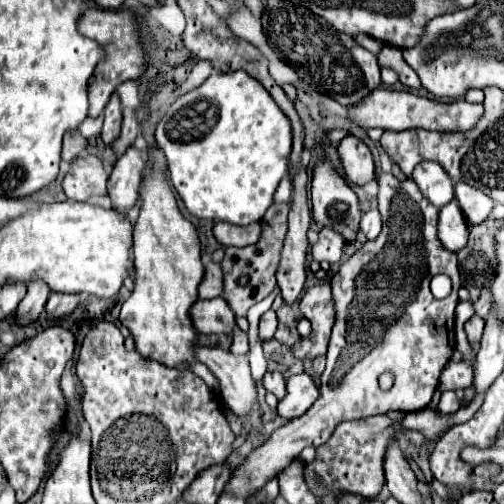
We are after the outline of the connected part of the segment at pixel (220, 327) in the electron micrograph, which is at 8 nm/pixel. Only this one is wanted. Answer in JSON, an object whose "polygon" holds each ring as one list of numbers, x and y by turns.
{"polygon":[[222,297,196,301,190,307,190,319,192,319,192,327,204,335,210,335,210,333,230,335,236,325,234,313]]}

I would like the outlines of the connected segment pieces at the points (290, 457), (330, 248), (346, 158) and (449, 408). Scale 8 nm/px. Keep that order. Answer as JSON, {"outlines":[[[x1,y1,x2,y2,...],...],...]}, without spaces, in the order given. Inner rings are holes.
{"outlines":[[[380,173,378,177,378,211,382,215,384,227,382,233,366,241,360,251,356,251,346,263,340,265,340,271,332,277,332,295,336,303,336,323,332,329,332,339,326,353,326,369,322,373,320,397,316,403,298,419,288,421,284,427,276,429,260,447,256,447,242,465,238,465,222,493,248,499,260,491,270,479,274,479,282,469,286,469,304,447,320,447,330,439,336,425,350,419,366,419,370,415,380,415,386,411,420,411,424,409,436,387,438,377,456,349,454,341,454,309,458,305,460,273,456,263,456,253,444,249,436,235,438,209,424,201,422,193,412,179,398,181,392,173],[436,273,446,273,452,279,452,293,446,299,434,299,430,293,430,279],[382,373,394,375,394,385,388,391,378,387,378,377]],[[324,227,318,233,318,241,312,245,312,257,314,261,328,261,328,263,338,263,342,257,342,249,344,249,344,239,334,233,332,229]],[[346,135,338,143,338,157,340,157,340,163,344,167,346,177,354,185,366,185,376,177,372,153,370,153,368,145,364,141,360,141,358,137]],[[448,391,448,393,442,393,442,397,440,397,440,403,438,403,438,407,436,407,436,411,438,413,454,413,454,411,458,411,460,409,460,399,456,397,456,393,454,391]]]}

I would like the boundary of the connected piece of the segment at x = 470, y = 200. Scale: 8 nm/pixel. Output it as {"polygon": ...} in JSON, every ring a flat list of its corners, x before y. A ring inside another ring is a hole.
{"polygon":[[464,181,456,183,456,199,458,199,460,209,462,209,462,213,470,225,484,223,488,219,492,207,494,207,494,201,488,195,480,193,478,189,472,189]]}

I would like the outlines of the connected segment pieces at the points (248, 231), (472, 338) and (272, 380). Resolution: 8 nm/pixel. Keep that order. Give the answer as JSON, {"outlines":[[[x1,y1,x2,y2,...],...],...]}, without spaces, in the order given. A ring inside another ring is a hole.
{"outlines":[[[216,223,212,229,216,241,224,247,246,247,254,245,260,239,260,223,252,223,248,227,238,227,238,225,228,225,228,223]],[[472,315,466,325,466,337,468,337,468,343,472,347,472,351,476,351,480,347,480,337,482,337,482,329,484,329,484,319,478,317,478,315]],[[274,371,274,373,266,373,264,375,264,387,266,387,266,391,272,391,278,399,282,399,284,395,286,395,286,383,284,383,284,377,282,377,282,373,278,373,278,371]]]}

